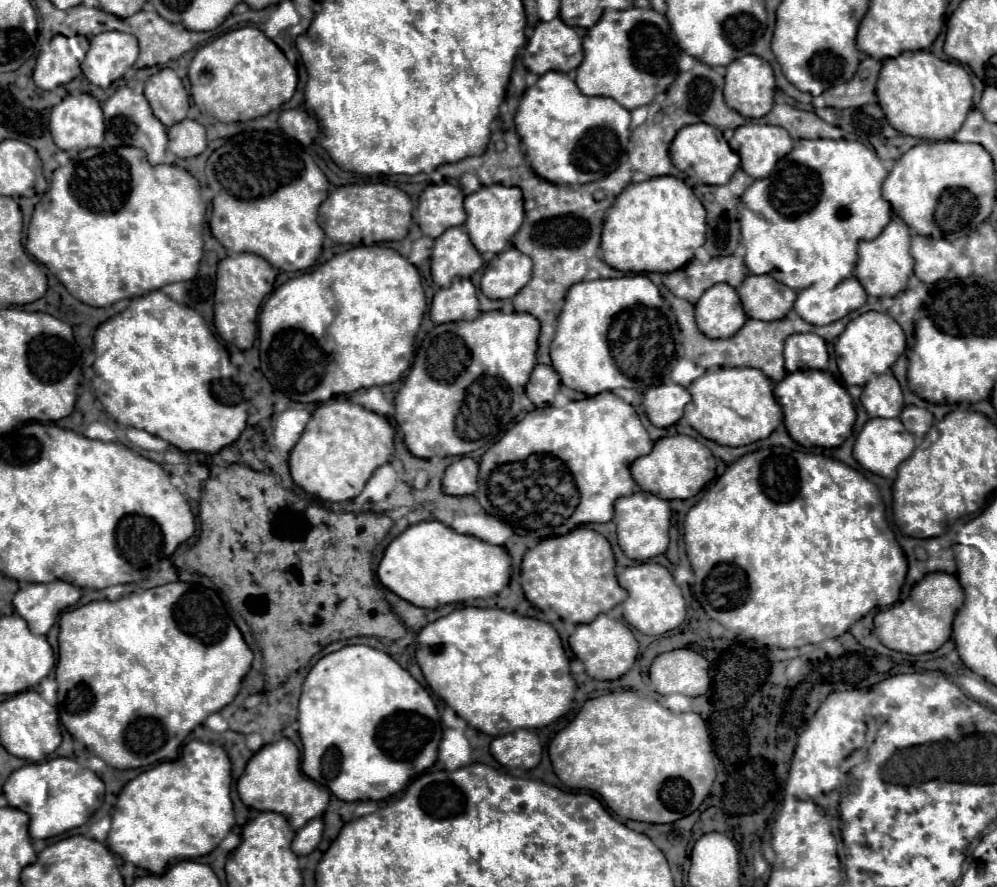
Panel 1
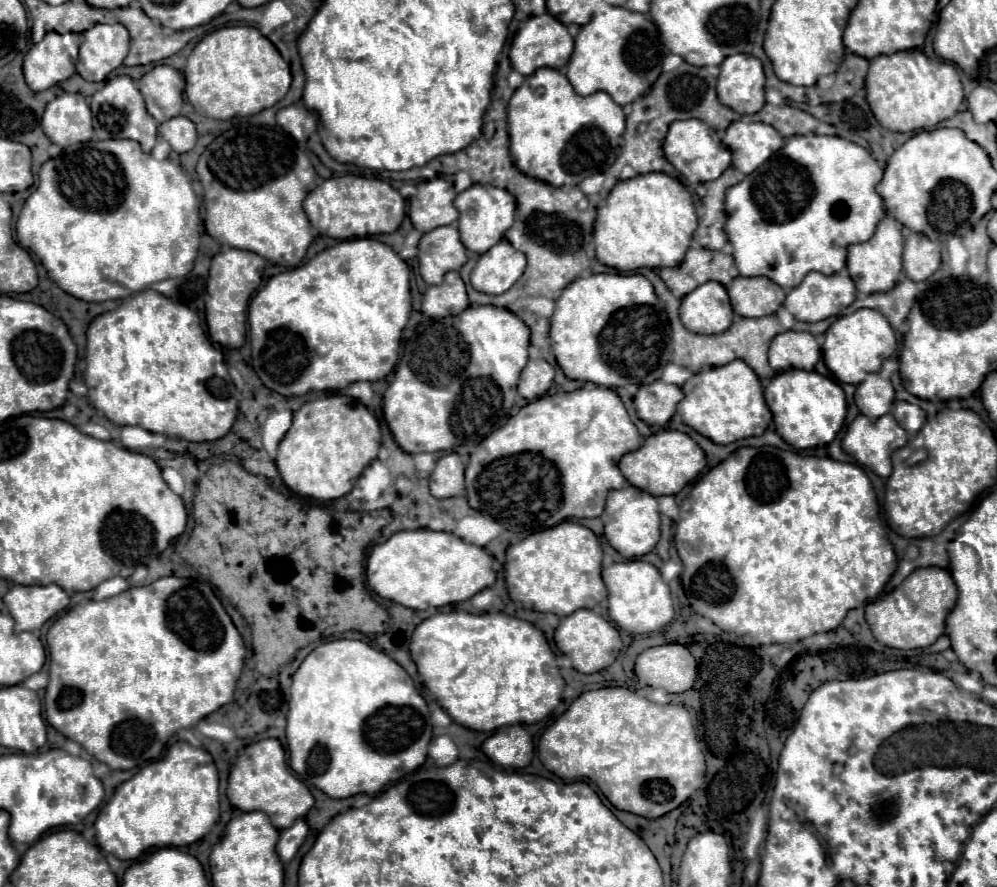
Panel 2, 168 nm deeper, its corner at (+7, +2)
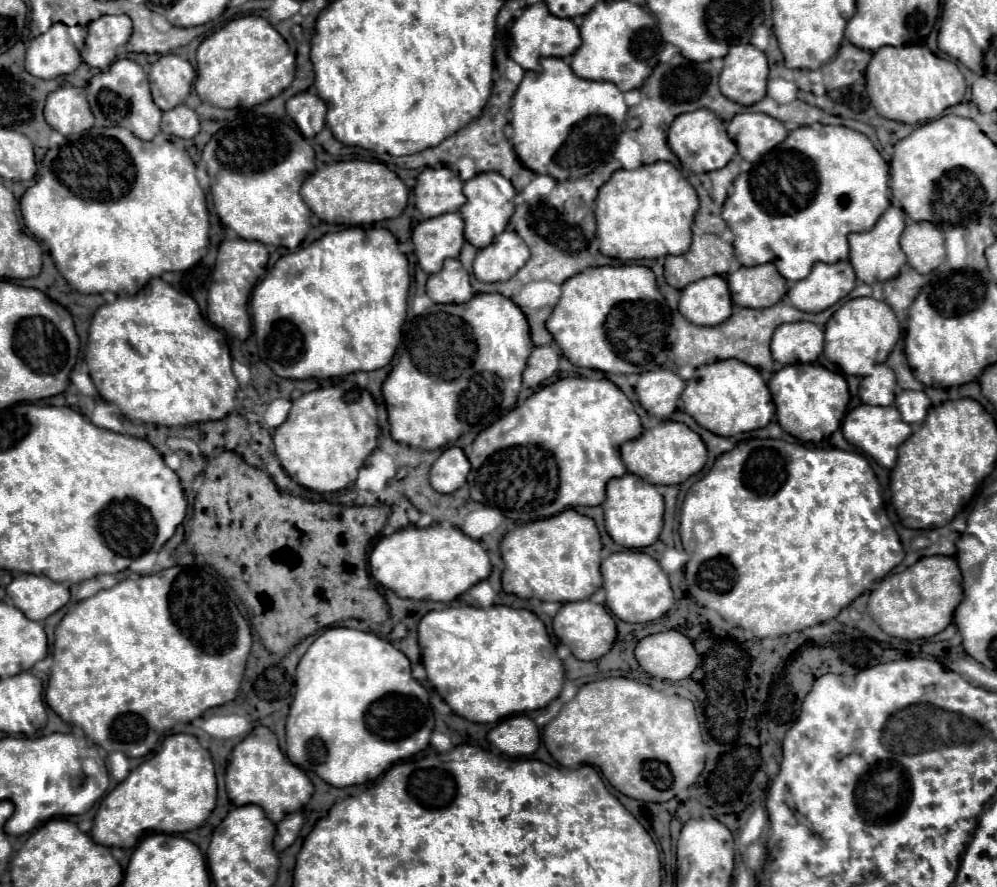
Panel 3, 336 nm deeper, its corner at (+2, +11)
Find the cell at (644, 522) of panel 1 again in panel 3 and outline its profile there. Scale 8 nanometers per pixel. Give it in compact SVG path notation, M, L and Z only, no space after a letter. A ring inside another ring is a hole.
M626 473L624 477L612 479L606 487L606 501L602 503L604 519L606 519L606 531L608 535L622 547L628 549L644 549L652 545L664 525L664 499L658 493L656 485L646 483L644 479L638 479L632 473Z

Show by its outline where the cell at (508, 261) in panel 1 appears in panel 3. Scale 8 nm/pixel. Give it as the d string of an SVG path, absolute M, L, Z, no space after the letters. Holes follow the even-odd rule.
M504 231L494 241L480 249L474 259L474 277L478 281L496 283L508 281L530 259L530 249L516 231Z

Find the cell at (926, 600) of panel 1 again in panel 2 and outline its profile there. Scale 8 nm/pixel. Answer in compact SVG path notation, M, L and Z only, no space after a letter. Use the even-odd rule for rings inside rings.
M929 566L911 572L901 586L889 592L885 598L869 602L865 608L867 624L873 636L891 648L927 648L945 630L945 618L957 600L957 586L945 568ZM921 600L921 602L919 602ZM933 602L933 604L927 604Z

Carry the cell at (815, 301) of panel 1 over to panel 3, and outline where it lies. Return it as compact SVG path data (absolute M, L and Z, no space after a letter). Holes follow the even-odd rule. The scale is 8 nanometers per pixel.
M850 261L838 263L816 263L812 273L796 281L790 291L790 303L800 311L820 313L830 305L844 299L856 287L856 275L850 267Z

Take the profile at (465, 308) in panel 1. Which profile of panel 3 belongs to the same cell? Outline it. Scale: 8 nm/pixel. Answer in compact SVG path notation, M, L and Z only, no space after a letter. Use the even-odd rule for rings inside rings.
M446 259L444 269L428 277L426 293L434 303L466 303L474 297L470 275L458 259Z

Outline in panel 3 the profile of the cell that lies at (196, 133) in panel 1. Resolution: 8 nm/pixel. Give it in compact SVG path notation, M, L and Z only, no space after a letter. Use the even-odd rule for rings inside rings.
M178 105L162 115L162 131L180 139L192 139L200 131L200 117L186 105Z

